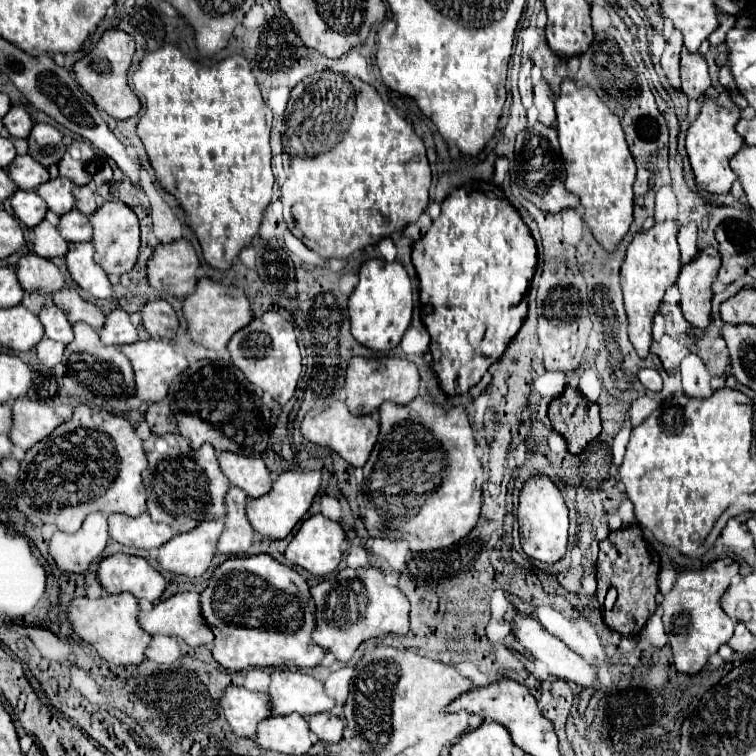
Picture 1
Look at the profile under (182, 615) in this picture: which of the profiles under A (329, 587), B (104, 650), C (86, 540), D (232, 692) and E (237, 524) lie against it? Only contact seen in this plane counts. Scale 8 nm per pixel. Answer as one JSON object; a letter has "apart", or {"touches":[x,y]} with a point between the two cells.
{"A":"apart","B":{"touches":[142,627]},"C":"apart","D":"apart","E":"apart"}

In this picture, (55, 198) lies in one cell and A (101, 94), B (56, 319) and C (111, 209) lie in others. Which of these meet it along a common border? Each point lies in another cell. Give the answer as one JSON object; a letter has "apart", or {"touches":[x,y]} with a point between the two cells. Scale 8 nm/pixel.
{"A":"apart","B":"apart","C":"apart"}

